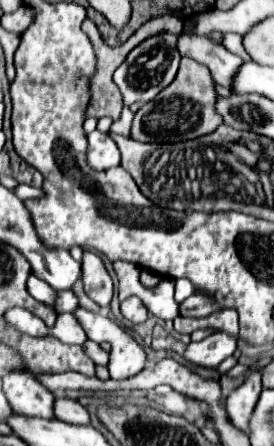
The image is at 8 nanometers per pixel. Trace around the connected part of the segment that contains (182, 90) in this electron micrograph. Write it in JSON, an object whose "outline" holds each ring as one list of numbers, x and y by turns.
{"outline":[[184,56,180,60,180,70,170,86,166,86,158,98,146,102,140,112,136,112,130,138,138,142,182,142,182,140,194,140,200,136,206,136,214,132,220,124,224,124,222,116,216,112,216,82,212,80,212,74,208,66,196,62,194,58]]}

